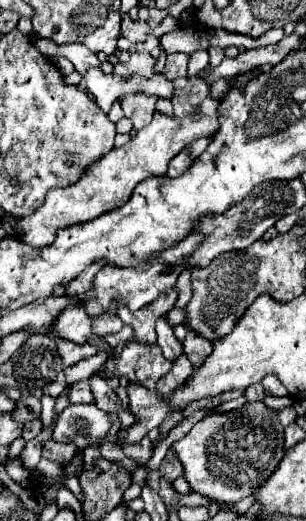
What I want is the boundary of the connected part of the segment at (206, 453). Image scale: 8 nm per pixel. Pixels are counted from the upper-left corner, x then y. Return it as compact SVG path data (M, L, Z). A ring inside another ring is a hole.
M248 402L238 410L232 412L220 412L220 414L208 414L200 422L196 422L190 432L172 444L172 450L176 452L178 460L184 468L184 478L188 480L190 488L202 496L208 496L212 500L220 502L238 502L252 492L258 492L258 488L270 478L270 474L278 468L282 456L284 456L284 426L268 408L264 402Z

